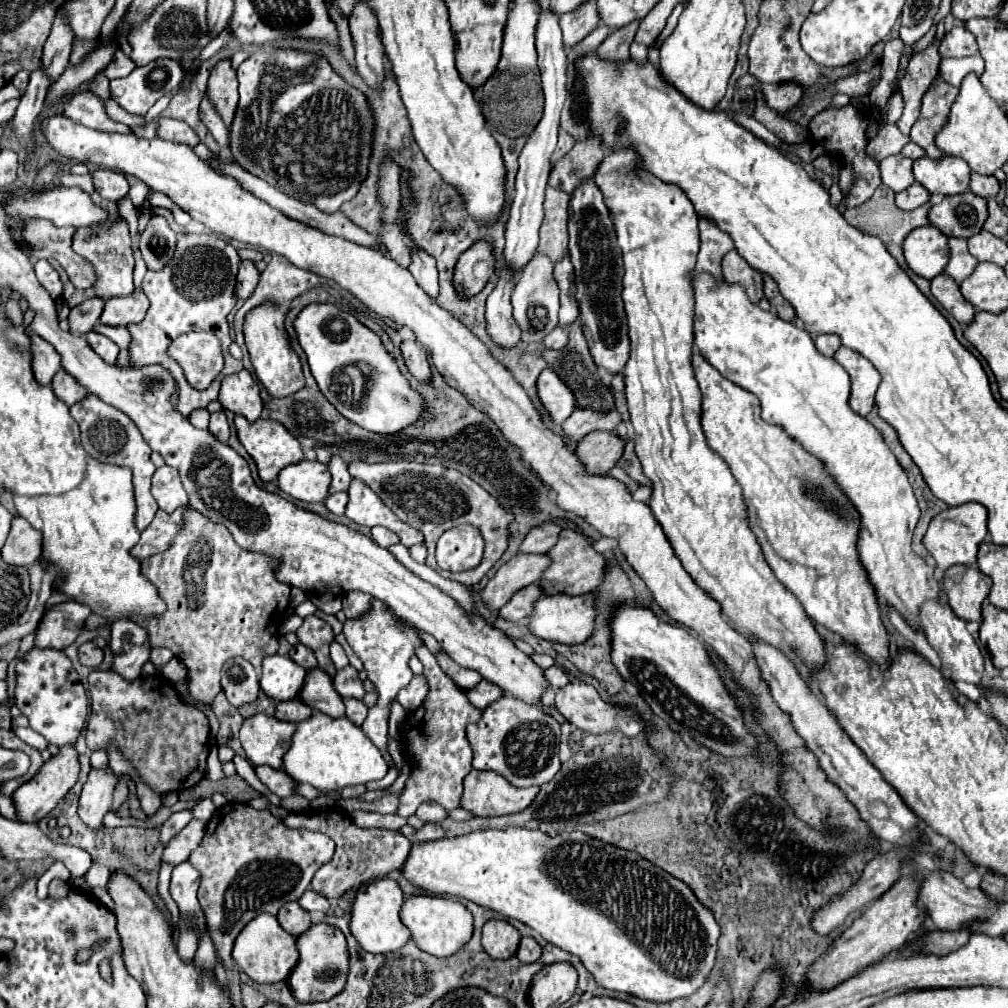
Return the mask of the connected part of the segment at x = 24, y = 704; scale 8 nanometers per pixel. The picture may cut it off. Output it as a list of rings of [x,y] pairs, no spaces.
[[[34,647],[18,665],[18,685],[16,685],[16,705],[22,715],[30,719],[30,727],[44,735],[52,745],[64,747],[76,743],[78,735],[86,725],[88,697],[74,671],[70,659],[62,651],[38,649]]]

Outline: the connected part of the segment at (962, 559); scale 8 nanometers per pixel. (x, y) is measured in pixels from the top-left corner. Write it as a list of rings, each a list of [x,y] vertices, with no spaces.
[[[966,503],[960,507],[950,507],[950,509],[938,513],[930,521],[930,527],[924,535],[924,547],[934,557],[936,565],[944,571],[952,565],[974,565],[978,547],[988,533],[986,519],[988,519],[988,513],[980,503]]]

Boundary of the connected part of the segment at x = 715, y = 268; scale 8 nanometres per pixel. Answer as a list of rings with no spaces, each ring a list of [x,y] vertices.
[[[700,219],[700,253],[698,253],[698,263],[696,271],[710,273],[716,279],[722,279],[722,269],[720,261],[722,257],[734,249],[734,241],[728,237],[728,233],[720,231],[712,221]]]

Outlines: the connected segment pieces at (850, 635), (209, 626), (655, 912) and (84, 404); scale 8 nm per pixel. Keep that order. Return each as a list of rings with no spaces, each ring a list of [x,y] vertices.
[[[700,353],[692,355],[692,367],[702,391],[702,421],[708,445],[722,455],[728,463],[732,475],[742,485],[742,495],[746,499],[748,509],[748,525],[752,525],[752,533],[760,541],[762,553],[772,567],[774,575],[780,583],[796,595],[802,603],[806,615],[820,623],[822,627],[838,633],[846,643],[860,647],[866,655],[870,655],[880,667],[888,663],[888,637],[880,619],[880,607],[876,605],[876,593],[864,567],[858,561],[856,541],[860,537],[860,513],[852,509],[852,503],[828,473],[824,473],[824,465],[820,465],[818,457],[804,451],[798,441],[792,441],[780,425],[768,425],[760,417],[760,401],[756,395],[736,387],[736,383],[726,381]]]
[[[190,509],[186,515],[184,515],[184,531],[178,533],[178,537],[174,539],[172,547],[156,557],[150,557],[142,563],[142,573],[144,577],[148,577],[148,581],[152,581],[152,585],[156,585],[160,597],[164,599],[166,603],[166,611],[160,615],[160,617],[150,617],[148,621],[144,621],[144,617],[132,617],[132,621],[144,625],[144,629],[150,633],[150,643],[152,647],[166,647],[170,651],[174,651],[174,655],[188,667],[188,687],[190,687],[190,693],[194,695],[194,699],[198,701],[204,701],[204,703],[212,703],[214,697],[220,693],[220,669],[222,665],[232,659],[232,657],[242,657],[246,661],[250,661],[256,669],[262,667],[262,659],[264,657],[270,657],[270,655],[276,655],[278,653],[278,627],[280,627],[280,617],[284,615],[286,607],[288,607],[288,599],[290,599],[290,587],[286,583],[280,583],[276,581],[274,577],[274,571],[272,571],[272,561],[268,561],[268,557],[264,557],[262,553],[250,553],[250,551],[244,551],[236,545],[234,537],[228,533],[228,529],[220,523],[212,523],[208,517],[200,515],[198,511]]]
[[[508,827],[508,829],[484,829],[484,831],[472,831],[466,835],[456,835],[456,837],[442,837],[436,841],[424,841],[418,845],[412,845],[410,855],[406,859],[406,863],[402,865],[402,875],[412,881],[416,887],[430,891],[434,895],[456,895],[462,899],[468,899],[476,905],[482,905],[486,909],[492,909],[508,919],[516,919],[532,929],[536,929],[548,943],[576,955],[584,967],[594,975],[596,983],[602,985],[604,989],[612,989],[612,991],[624,991],[630,995],[636,995],[640,999],[648,999],[648,1001],[658,1001],[658,1003],[666,1003],[666,1001],[674,1001],[680,997],[688,997],[694,991],[698,991],[708,973],[714,967],[716,961],[716,953],[718,953],[718,937],[720,937],[720,927],[714,921],[712,911],[708,911],[690,891],[688,885],[684,885],[682,881],[678,881],[676,877],[668,875],[666,871],[662,871],[660,867],[652,865],[650,861],[646,861],[644,857],[640,857],[634,851],[626,851],[608,843],[602,843],[594,837],[588,837],[582,831],[572,831],[572,833],[560,833],[556,837],[550,837],[542,831],[530,831],[530,829],[520,829],[520,827]]]
[[[88,395],[80,403],[72,405],[70,413],[80,425],[80,445],[84,447],[84,451],[90,457],[94,457],[96,461],[110,463],[110,465],[128,467],[132,471],[134,497],[136,497],[136,529],[142,531],[146,525],[150,525],[150,521],[154,519],[154,515],[158,511],[158,505],[156,505],[156,501],[154,501],[154,497],[150,493],[150,479],[152,479],[152,475],[156,471],[156,467],[148,459],[152,449],[148,445],[144,445],[144,439],[142,439],[142,435],[136,429],[132,419],[128,419],[122,411],[116,411],[114,407],[102,403],[94,395]]]

